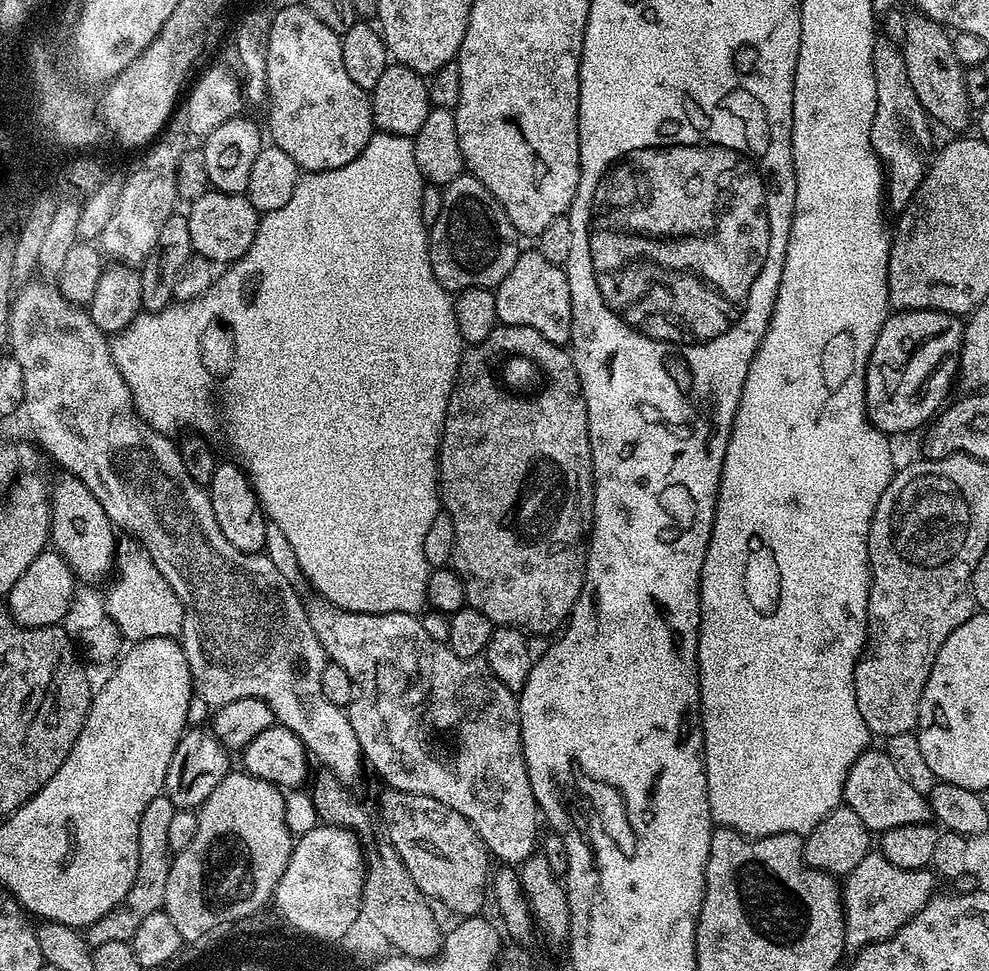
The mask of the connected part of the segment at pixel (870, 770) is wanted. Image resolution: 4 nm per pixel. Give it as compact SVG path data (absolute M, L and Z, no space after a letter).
M875 746L869 747L854 762L854 766L850 766L844 783L843 803L862 818L872 834L883 834L898 826L926 824L933 819L927 795L914 790L914 786L898 774L898 766L894 766L887 751L880 749L879 752Z

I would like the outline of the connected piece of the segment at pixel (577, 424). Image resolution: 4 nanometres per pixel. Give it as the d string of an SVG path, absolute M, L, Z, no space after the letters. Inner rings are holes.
M509 324L496 327L490 334L490 338L486 338L481 344L469 347L460 361L456 385L452 389L451 400L446 410L438 463L440 465L442 508L454 522L456 545L451 567L462 578L467 607L486 614L486 618L490 618L493 625L496 626L521 628L523 632L529 634L552 631L555 633L571 616L576 599L580 596L584 585L584 569L588 567L588 542L592 535L592 451L588 437L588 411L571 351L554 342L546 342L546 338L542 338L542 334L538 334L538 330ZM512 356L524 356L542 373L544 389L537 396L517 394L515 391L509 390L498 379L497 373L495 371L492 373L492 364L503 365Z

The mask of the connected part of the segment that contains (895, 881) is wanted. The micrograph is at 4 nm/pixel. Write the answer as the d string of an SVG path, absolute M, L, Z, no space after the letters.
M879 850L868 851L866 858L854 866L842 884L847 947L859 950L867 944L888 940L902 926L906 926L906 922L910 922L910 918L914 918L914 914L918 914L918 910L922 910L937 891L931 875L931 871L923 868L896 866Z

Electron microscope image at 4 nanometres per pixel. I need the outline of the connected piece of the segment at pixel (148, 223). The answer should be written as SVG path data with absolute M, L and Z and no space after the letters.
M161 139L143 153L144 161L129 174L120 185L118 206L110 218L106 230L102 230L98 244L105 257L125 266L140 266L155 253L160 243L162 226L177 211L176 171L178 170L181 146L172 140Z

